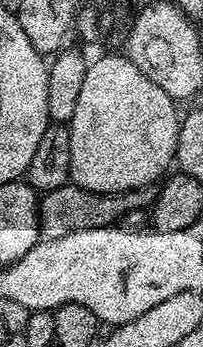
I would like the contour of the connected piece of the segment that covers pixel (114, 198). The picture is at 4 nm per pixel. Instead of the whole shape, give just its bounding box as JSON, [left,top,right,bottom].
[37,184,160,238]

